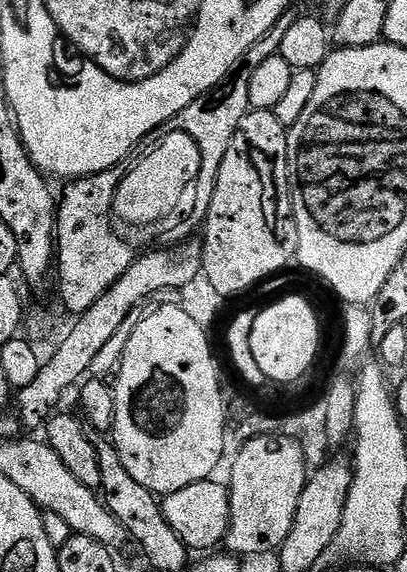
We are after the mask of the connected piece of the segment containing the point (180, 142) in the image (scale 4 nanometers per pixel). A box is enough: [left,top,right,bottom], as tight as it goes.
[113,131,201,227]

